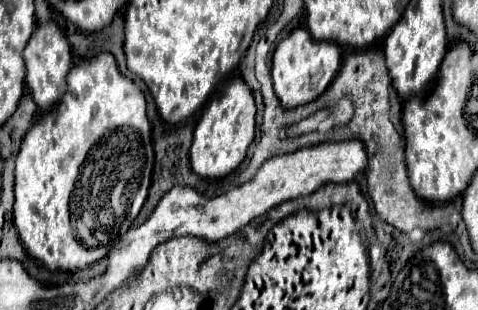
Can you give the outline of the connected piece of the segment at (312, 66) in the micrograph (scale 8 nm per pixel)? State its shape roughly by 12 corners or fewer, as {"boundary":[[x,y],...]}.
{"boundary":[[299,27],[273,55],[283,107],[317,99],[341,67],[333,41]]}

